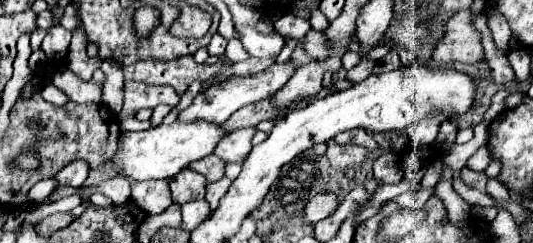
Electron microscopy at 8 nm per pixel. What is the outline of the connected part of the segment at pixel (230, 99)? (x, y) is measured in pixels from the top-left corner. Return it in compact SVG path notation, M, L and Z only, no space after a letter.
M286 62L286 64L282 64L282 66L280 66L280 64L272 64L272 66L266 68L264 72L254 74L254 76L248 76L248 78L238 78L238 76L234 76L234 78L222 82L222 84L210 86L206 92L200 92L200 94L194 98L194 102L192 102L186 110L182 110L182 112L178 114L178 120L180 120L180 122L204 120L204 122L218 122L218 124L222 124L222 122L228 120L230 114L234 114L238 108L242 108L242 106L246 106L246 104L256 104L256 102L260 102L260 100L264 100L264 98L276 94L276 92L288 82L288 78L290 78L292 74L294 74L294 66L292 66L290 62Z

